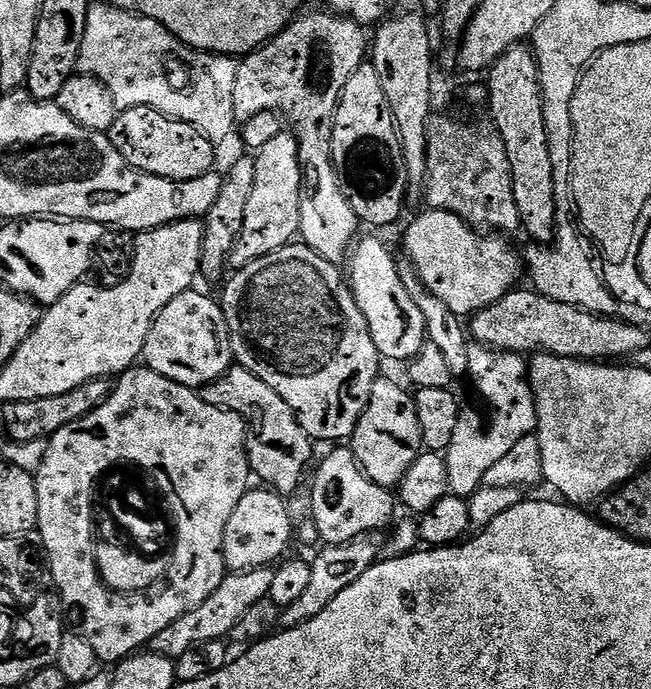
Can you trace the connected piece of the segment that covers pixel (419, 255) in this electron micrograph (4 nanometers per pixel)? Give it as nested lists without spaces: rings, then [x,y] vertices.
[[[427,211],[422,213],[408,228],[408,237],[404,240],[405,246],[408,247],[406,256],[407,259],[412,261],[417,274],[420,275],[421,282],[435,296],[442,298],[442,302],[446,302],[446,306],[450,306],[450,310],[454,310],[454,314],[458,314],[462,318],[471,317],[482,309],[488,308],[494,302],[498,302],[505,294],[513,291],[519,285],[516,283],[520,280],[520,272],[522,276],[522,256],[519,256],[504,241],[507,239],[503,235],[481,235],[471,224],[467,224],[461,216],[455,216],[449,212]]]

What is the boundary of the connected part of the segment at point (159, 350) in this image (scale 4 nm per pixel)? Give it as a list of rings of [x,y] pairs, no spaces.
[[[196,291],[183,292],[166,302],[158,318],[152,320],[142,357],[147,367],[193,390],[222,378],[234,364],[232,339],[223,307]]]

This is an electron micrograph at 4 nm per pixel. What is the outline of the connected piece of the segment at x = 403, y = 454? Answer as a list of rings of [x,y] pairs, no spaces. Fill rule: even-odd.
[[[378,378],[374,382],[366,410],[362,418],[358,418],[350,447],[360,469],[371,480],[378,482],[378,486],[392,490],[400,485],[425,447],[422,442],[422,426],[418,426],[415,395],[403,383],[395,384],[392,380],[384,379]]]

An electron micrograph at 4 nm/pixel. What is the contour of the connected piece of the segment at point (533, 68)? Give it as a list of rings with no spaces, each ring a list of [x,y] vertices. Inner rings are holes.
[[[531,47],[512,48],[490,69],[486,76],[487,107],[492,107],[491,121],[506,142],[514,178],[514,200],[518,202],[521,227],[540,246],[556,239],[556,195],[554,162],[550,154],[548,127],[544,113],[544,90],[540,85],[540,67]]]

